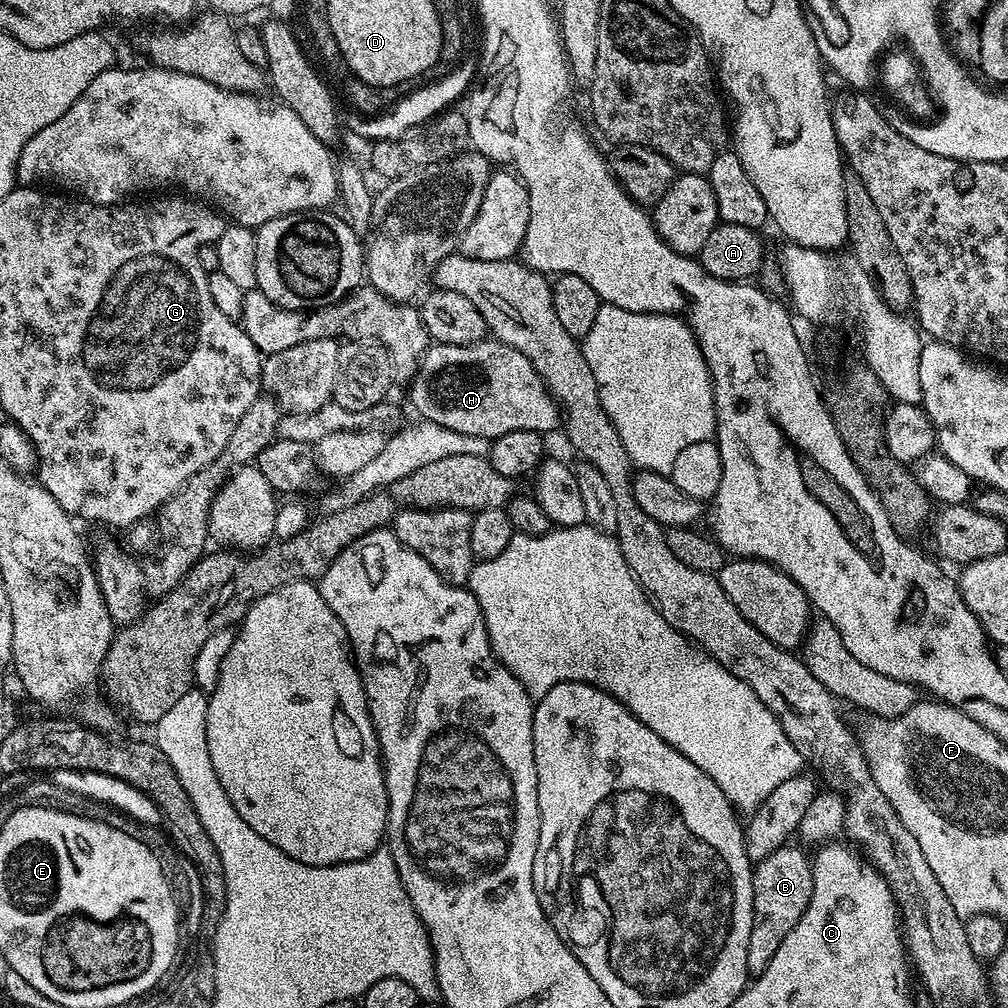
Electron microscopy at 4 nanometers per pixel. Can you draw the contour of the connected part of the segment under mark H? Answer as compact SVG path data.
M485 338L473 344L433 343L420 357L410 387L412 404L421 421L429 420L461 434L480 435L489 442L502 434L510 434L510 430L549 434L562 424L562 409L548 391L544 379L534 370L530 358L495 338Z

